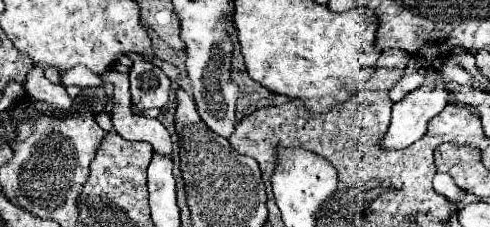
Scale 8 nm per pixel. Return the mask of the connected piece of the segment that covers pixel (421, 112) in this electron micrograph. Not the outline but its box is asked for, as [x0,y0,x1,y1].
[382,69,448,149]

